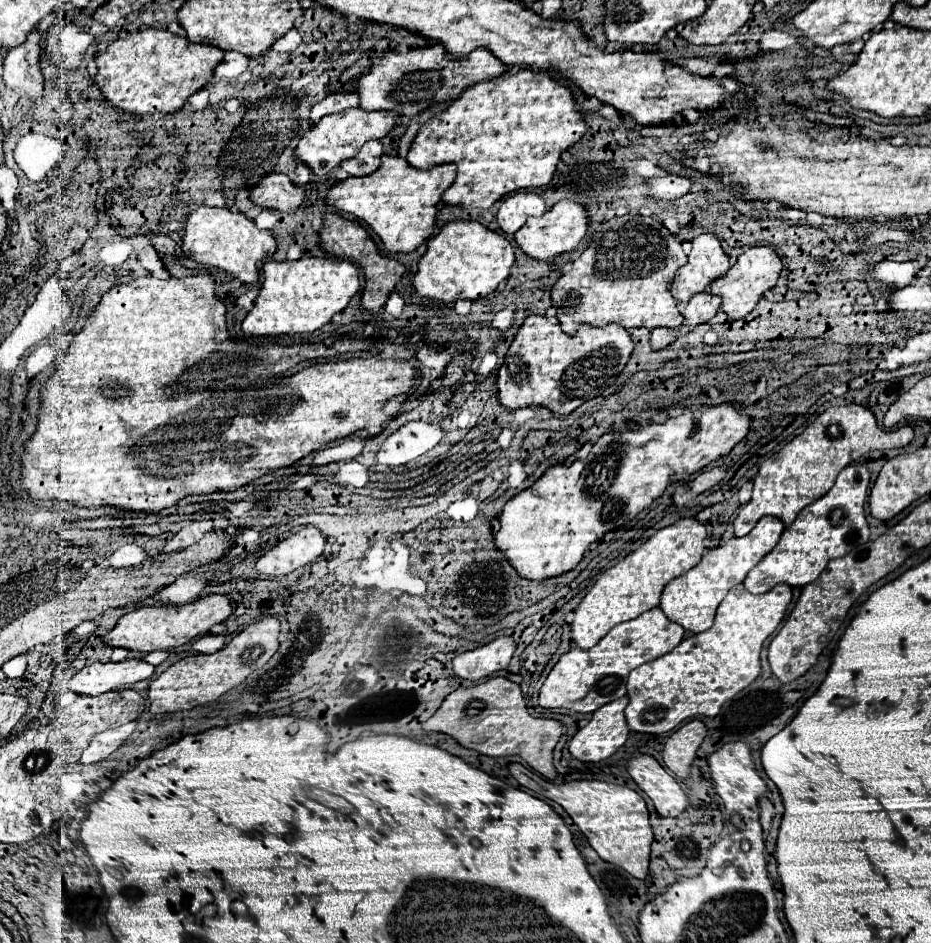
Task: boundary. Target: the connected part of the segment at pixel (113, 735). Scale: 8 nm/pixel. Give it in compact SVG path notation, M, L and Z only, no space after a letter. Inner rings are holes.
M131 721L131 723L125 723L125 725L117 727L117 729L97 733L93 737L93 741L89 743L89 747L83 751L79 763L91 765L91 763L97 763L101 759L107 759L135 731L135 727L137 727L137 723Z

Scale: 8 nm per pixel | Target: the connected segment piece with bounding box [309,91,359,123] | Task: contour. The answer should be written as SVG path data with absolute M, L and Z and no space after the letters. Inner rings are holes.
M345 91L345 93L331 93L327 95L323 101L315 103L311 107L311 121L317 123L321 117L325 115L333 115L333 113L339 113L339 111L345 111L349 107L359 107L359 101L357 101L357 93L355 91Z

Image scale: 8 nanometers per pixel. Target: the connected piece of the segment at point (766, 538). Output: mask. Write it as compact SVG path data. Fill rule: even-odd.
M763 517L755 525L755 529L751 533L747 533L745 537L733 537L725 545L709 549L703 555L701 563L697 563L685 575L681 575L681 577L677 577L677 579L673 579L673 581L669 581L665 585L663 595L661 595L661 609L663 609L663 613L673 623L679 623L683 629L687 629L691 633L707 631L713 625L715 609L723 601L727 591L733 585L743 583L745 575L753 569L753 565L757 565L777 545L783 529L785 529L785 525L783 525L781 519L777 519L777 517Z

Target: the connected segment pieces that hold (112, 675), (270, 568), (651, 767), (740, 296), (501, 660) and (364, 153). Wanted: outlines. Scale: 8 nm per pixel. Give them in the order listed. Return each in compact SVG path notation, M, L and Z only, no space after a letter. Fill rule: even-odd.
M125 659L121 663L91 663L77 671L67 687L79 695L101 695L113 689L123 689L123 685L149 679L153 671L155 667L141 659Z
M305 525L263 557L257 559L255 567L263 575L287 575L311 561L315 561L325 547L325 537L313 525Z
M637 755L627 763L627 771L633 781L653 799L659 815L679 817L687 809L689 801L685 791L655 757Z
M749 247L743 255L737 257L737 261L729 267L725 275L721 275L717 281L711 283L711 293L723 299L721 309L731 319L741 319L757 305L759 297L777 283L781 269L783 269L783 263L771 247Z
M497 637L487 645L459 653L453 659L453 671L457 677L471 681L489 677L495 671L507 669L515 647L517 645L511 637Z
M367 141L361 151L349 159L343 161L341 167L349 173L349 175L369 175L379 167L379 159L383 155L383 145L381 141Z

